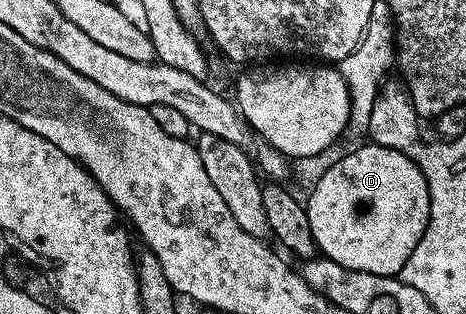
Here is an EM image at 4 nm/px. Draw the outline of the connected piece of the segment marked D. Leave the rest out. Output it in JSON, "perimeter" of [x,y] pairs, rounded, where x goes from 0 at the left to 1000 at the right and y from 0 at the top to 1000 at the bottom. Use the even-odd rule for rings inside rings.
{"perimeter":[[[785,452],[785,468],[749,481],[723,506],[680,570],[672,611],[659,631],[655,675],[667,704],[667,742],[680,796],[695,822],[742,847],[749,860],[785,869],[858,879],[873,818],[891,806],[891,780],[908,755],[921,713],[921,605],[916,576],[888,506],[876,506],[863,481],[841,481],[809,455]]]}

